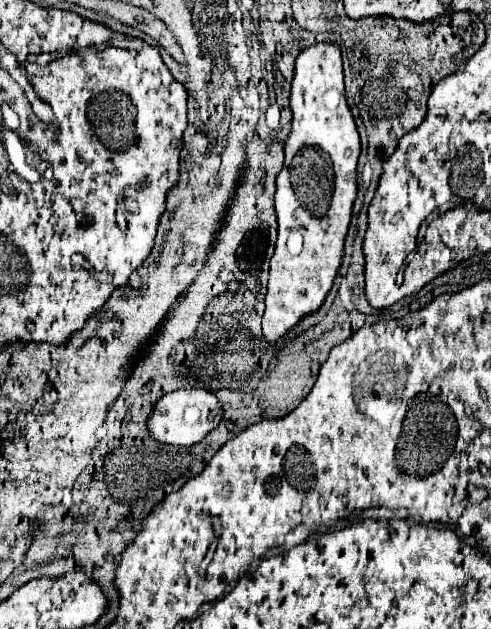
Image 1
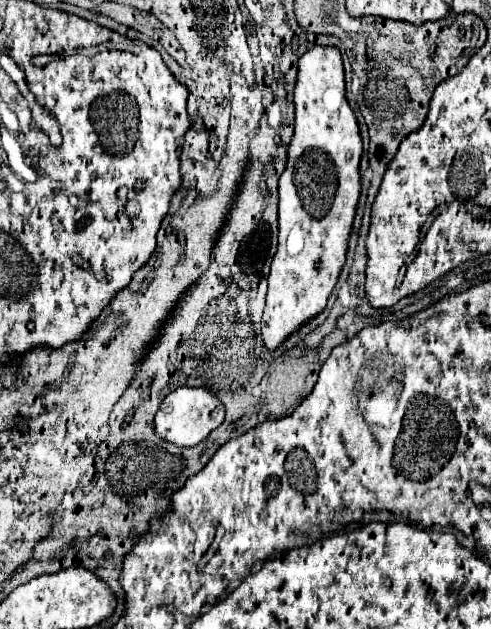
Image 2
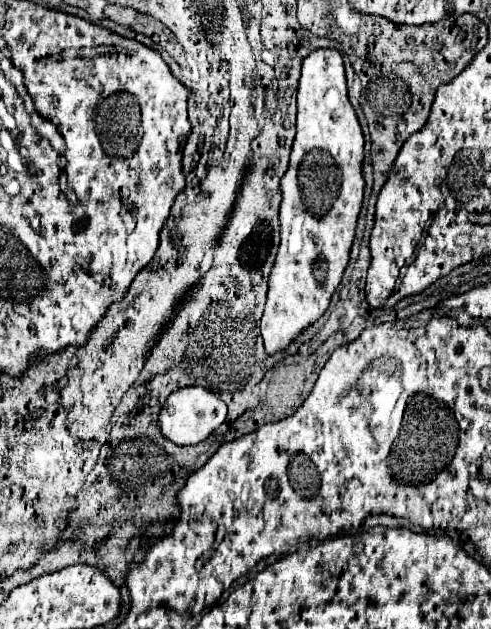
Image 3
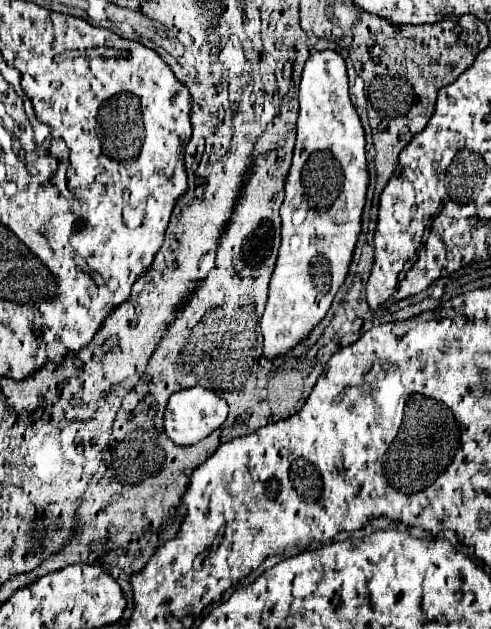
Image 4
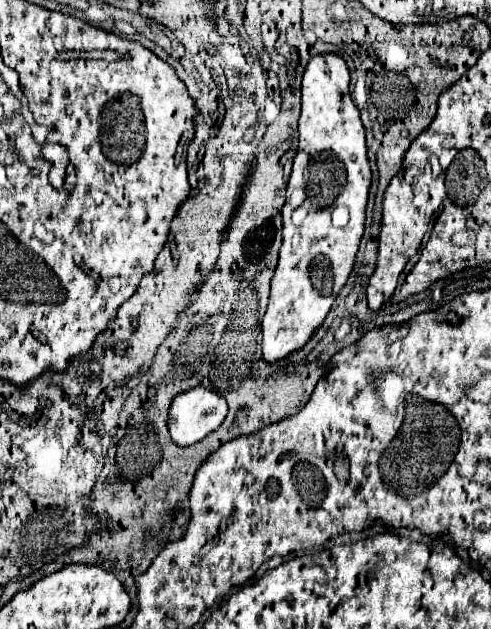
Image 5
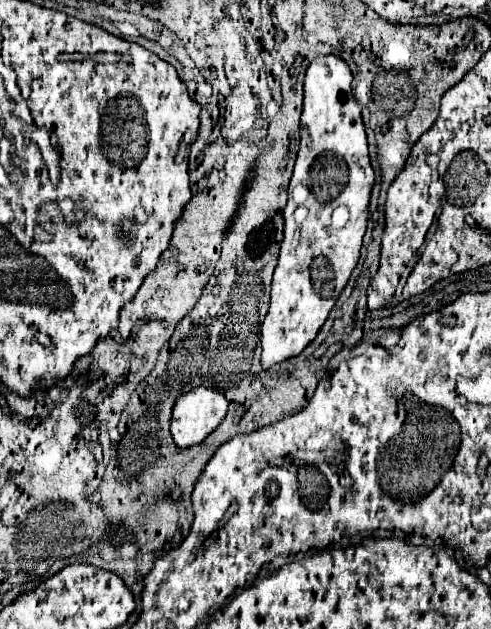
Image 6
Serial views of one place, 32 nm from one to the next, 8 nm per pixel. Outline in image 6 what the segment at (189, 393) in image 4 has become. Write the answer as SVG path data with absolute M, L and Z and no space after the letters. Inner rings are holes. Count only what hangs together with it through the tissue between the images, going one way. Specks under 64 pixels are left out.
M198 386L180 396L172 410L172 438L178 448L198 446L224 420L228 400L222 392Z

